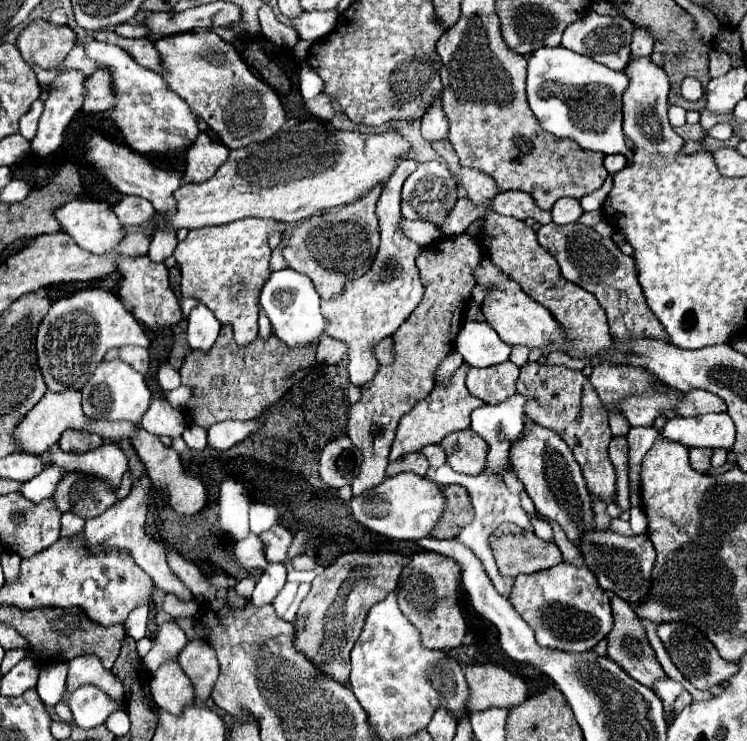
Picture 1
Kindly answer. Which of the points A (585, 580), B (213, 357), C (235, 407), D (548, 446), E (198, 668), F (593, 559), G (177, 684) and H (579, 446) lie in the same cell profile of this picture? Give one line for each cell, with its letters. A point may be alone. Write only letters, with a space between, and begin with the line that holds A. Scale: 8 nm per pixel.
A
B C
D
E
F
G
H

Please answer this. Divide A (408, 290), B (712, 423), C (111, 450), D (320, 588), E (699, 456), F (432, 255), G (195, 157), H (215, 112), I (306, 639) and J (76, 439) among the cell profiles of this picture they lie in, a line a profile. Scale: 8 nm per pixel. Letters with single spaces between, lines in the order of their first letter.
A
B
C
D I
E
F
G
H
J

